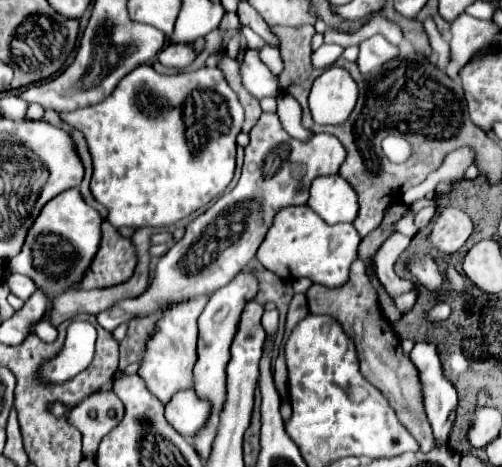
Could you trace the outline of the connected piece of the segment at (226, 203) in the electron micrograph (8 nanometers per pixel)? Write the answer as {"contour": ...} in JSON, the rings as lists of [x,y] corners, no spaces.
{"contour":[[[262,112],[258,124],[250,130],[250,144],[246,146],[244,168],[236,188],[224,194],[214,206],[186,226],[184,238],[158,260],[158,272],[144,294],[120,300],[112,308],[100,312],[96,316],[98,324],[112,332],[132,318],[164,312],[172,304],[196,298],[200,294],[210,296],[218,288],[226,286],[244,266],[254,260],[276,212],[288,206],[306,204],[312,180],[318,176],[336,174],[344,158],[346,150],[336,136],[318,134],[310,142],[300,142],[286,134],[278,114]]]}

